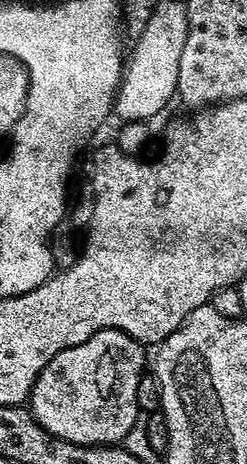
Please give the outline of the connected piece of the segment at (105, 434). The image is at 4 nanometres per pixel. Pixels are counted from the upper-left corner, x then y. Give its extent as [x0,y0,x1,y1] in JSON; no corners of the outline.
[31,329,146,447]

